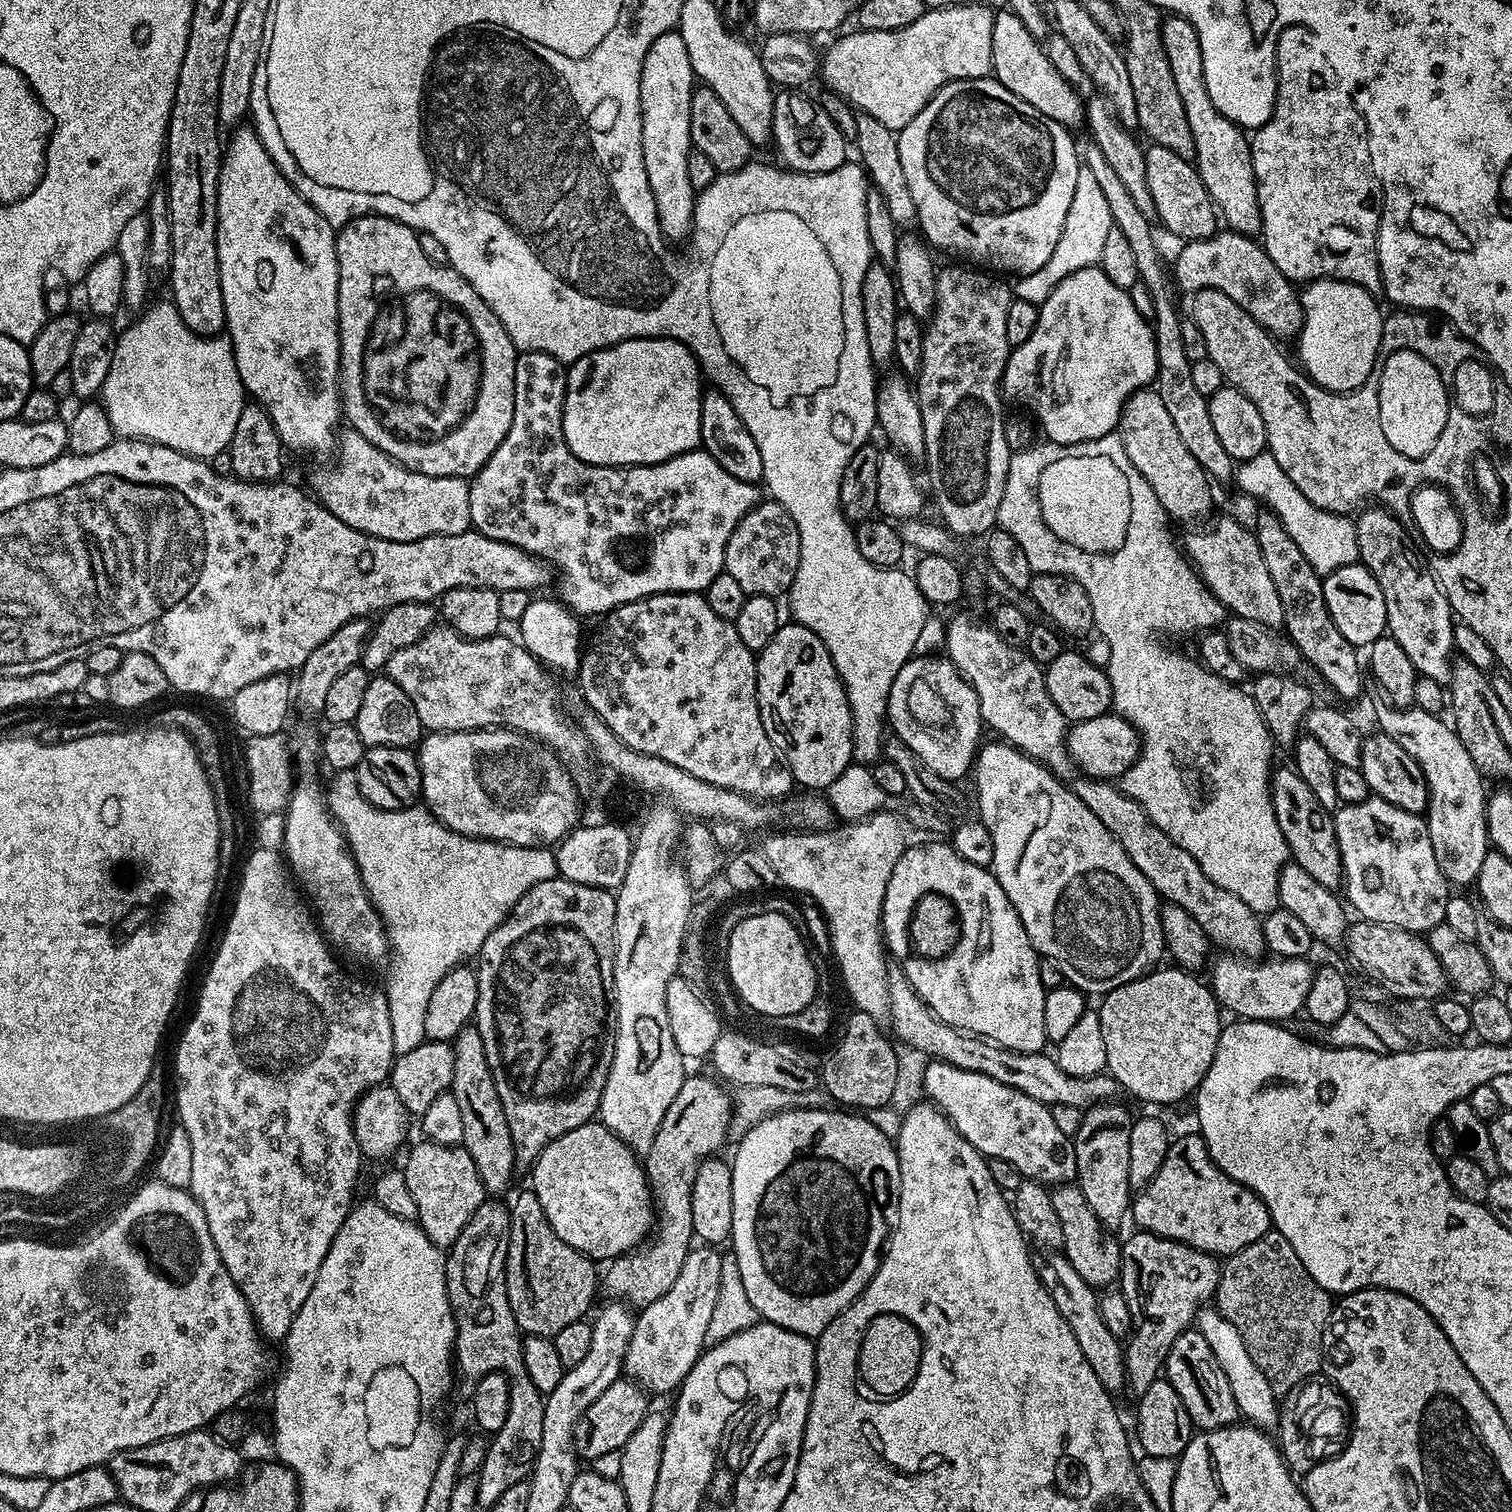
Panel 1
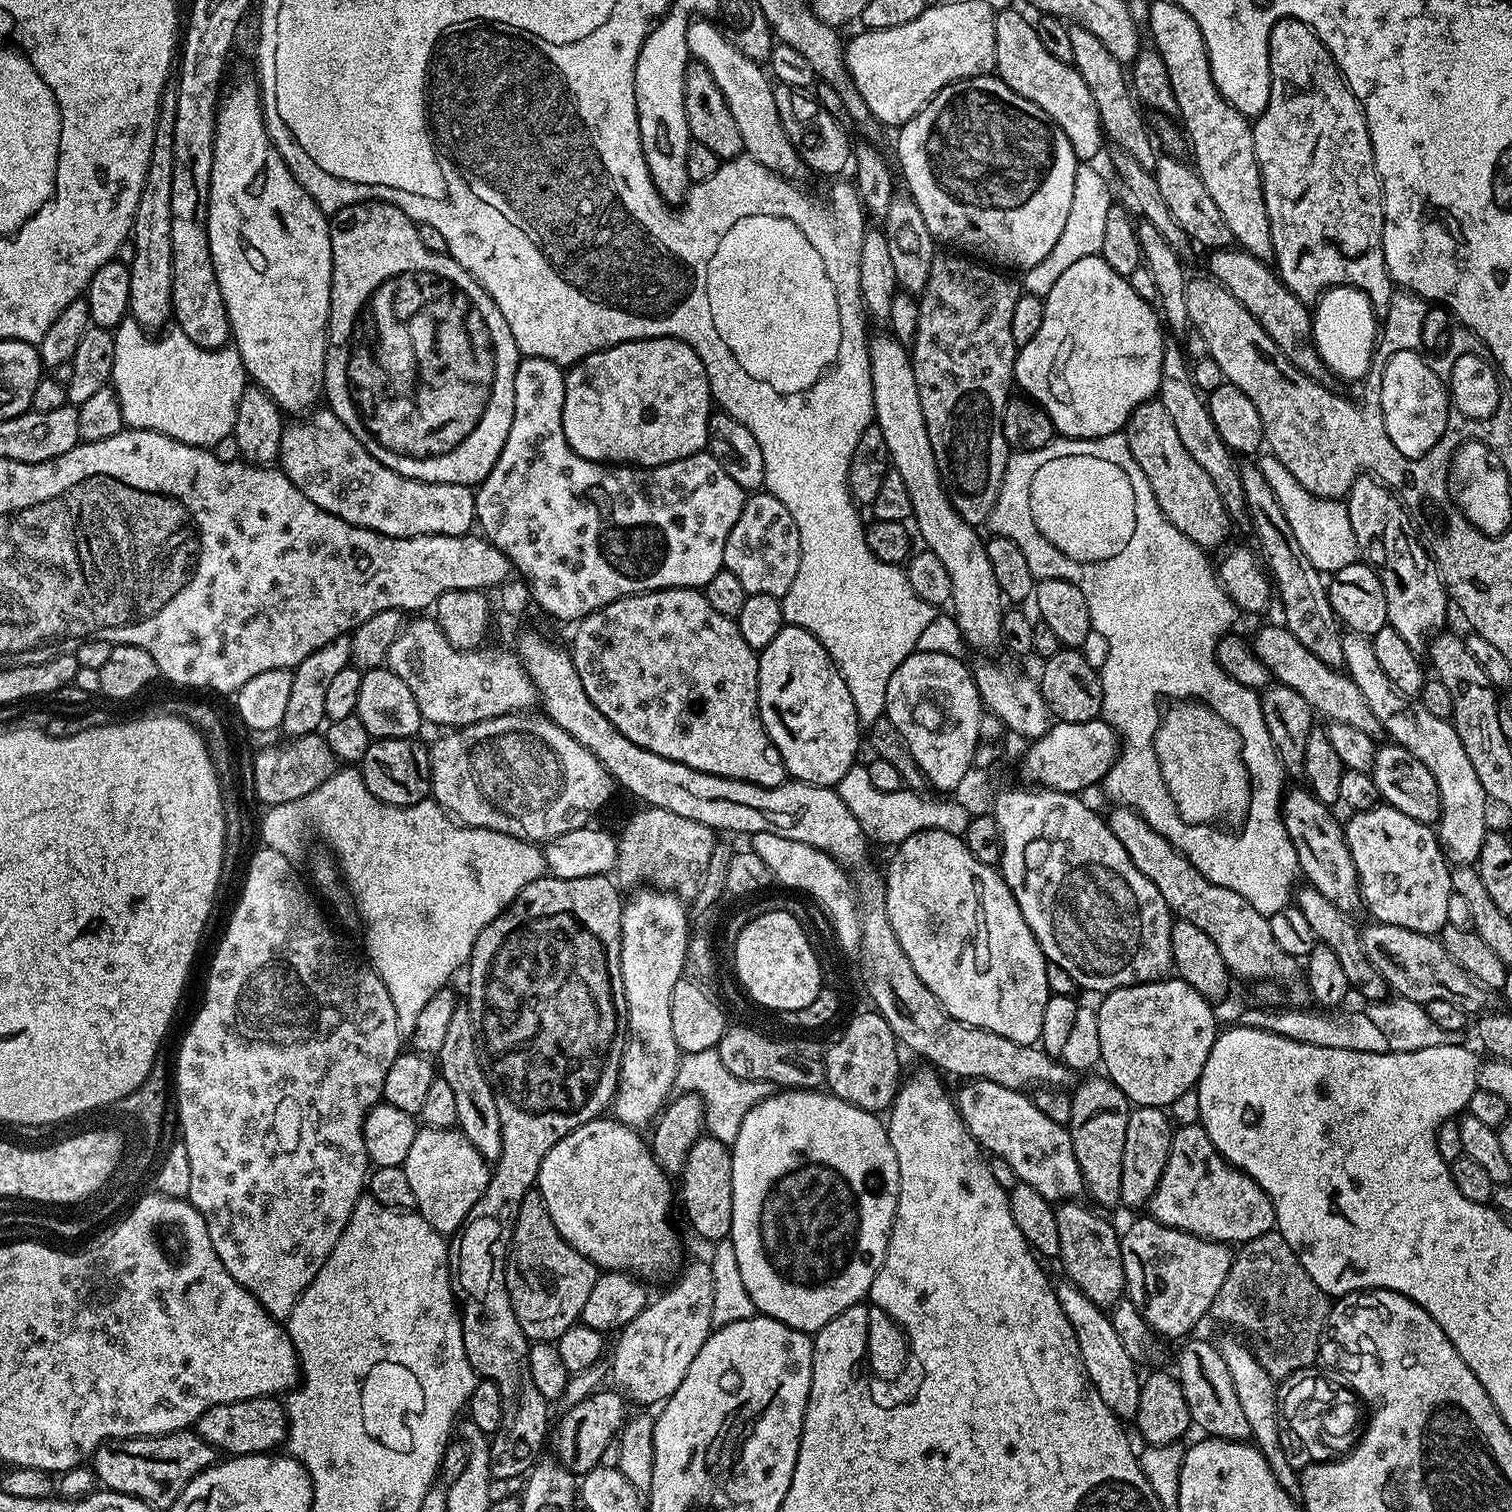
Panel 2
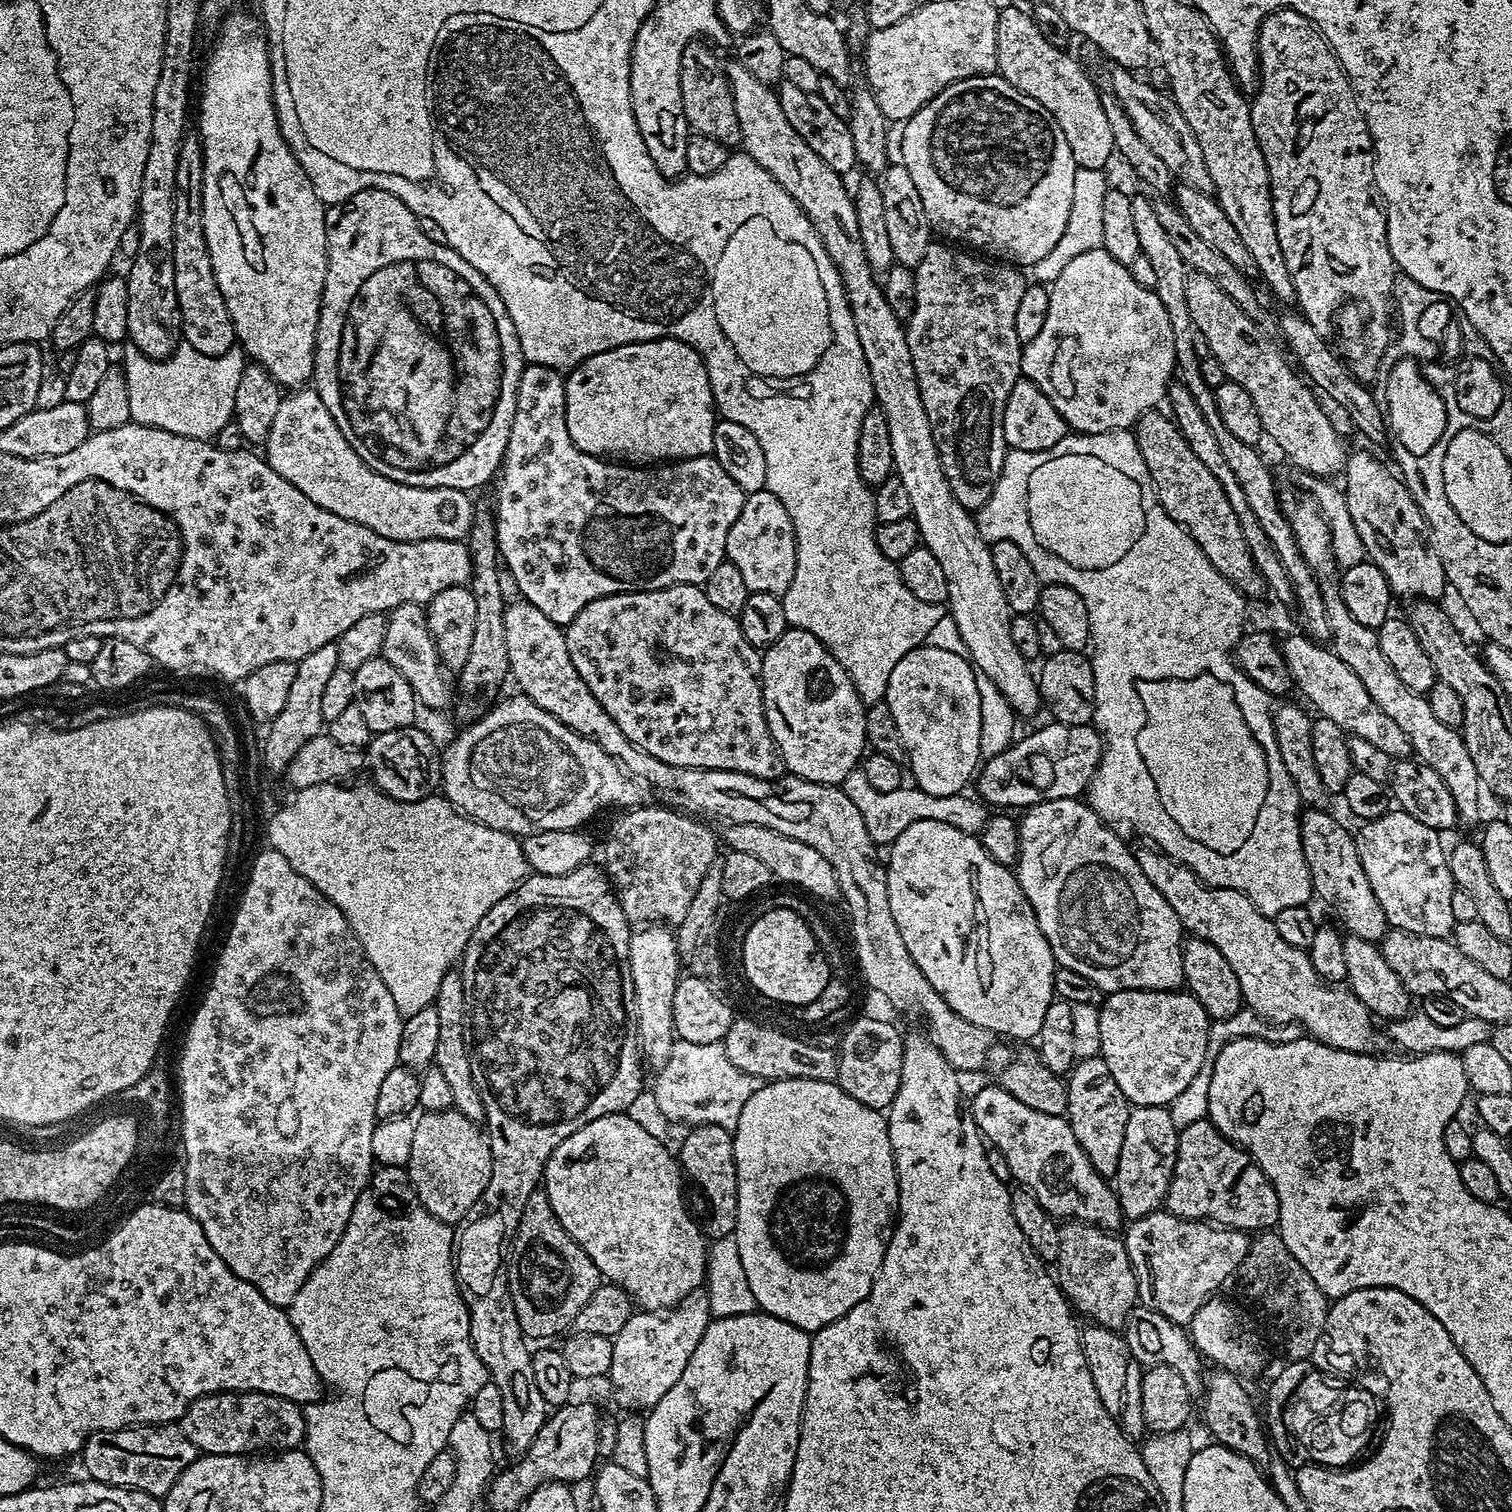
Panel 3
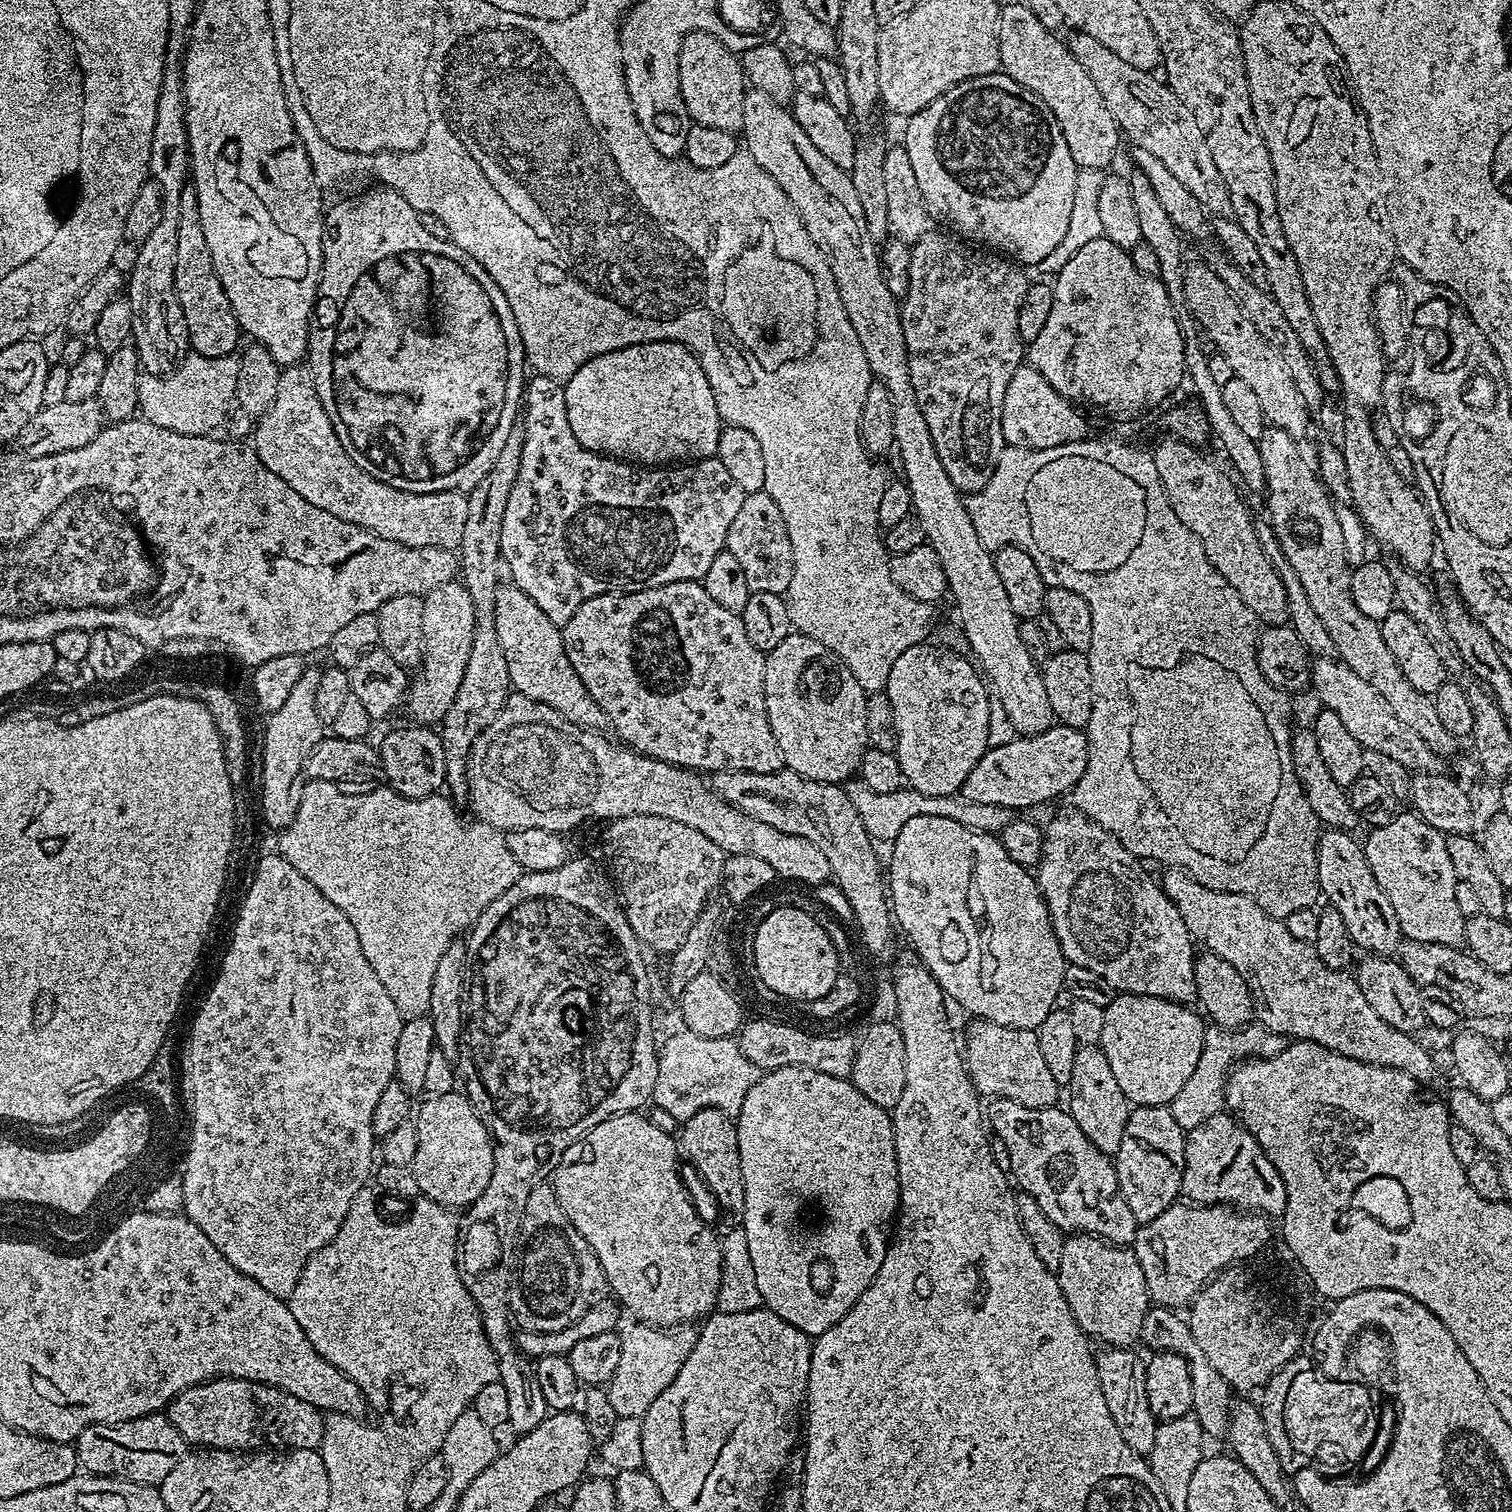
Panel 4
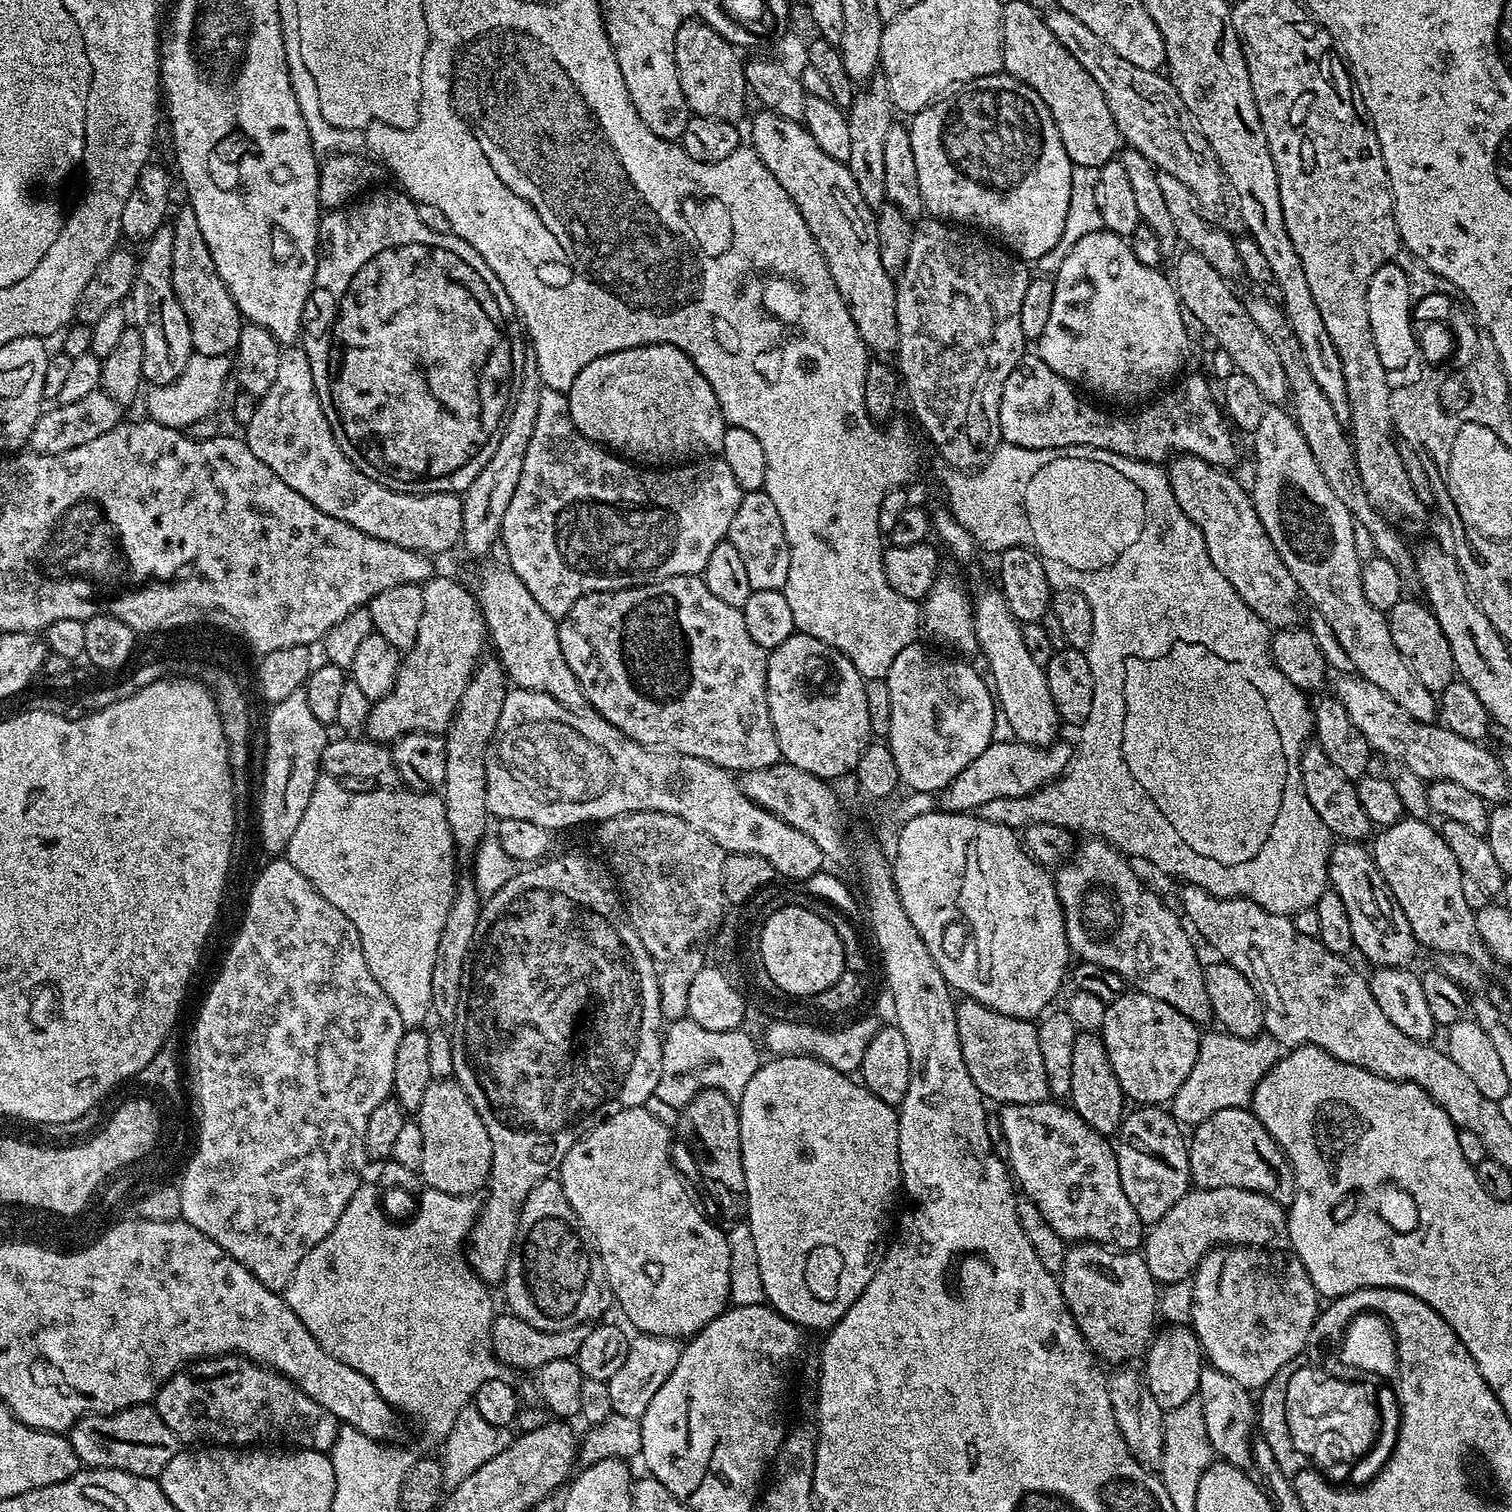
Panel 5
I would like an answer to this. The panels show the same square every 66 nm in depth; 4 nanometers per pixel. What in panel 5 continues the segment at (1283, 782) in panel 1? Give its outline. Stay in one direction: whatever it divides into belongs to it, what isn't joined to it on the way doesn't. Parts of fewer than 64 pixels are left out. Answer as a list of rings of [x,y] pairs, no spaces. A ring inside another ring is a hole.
[[[1336,842],[1332,845],[1332,853],[1328,859],[1328,882],[1331,891],[1342,898],[1342,906],[1346,906],[1346,914],[1350,918],[1350,930],[1353,932],[1353,947],[1375,967],[1409,967],[1415,952],[1418,951],[1416,939],[1410,930],[1410,922],[1406,922],[1406,914],[1402,914],[1402,906],[1398,906],[1398,898],[1386,886],[1386,878],[1378,870],[1371,851],[1360,842]]]

